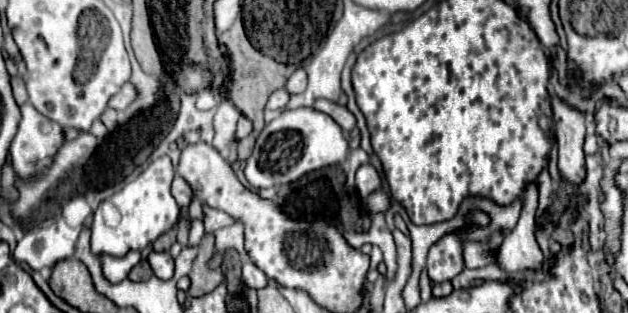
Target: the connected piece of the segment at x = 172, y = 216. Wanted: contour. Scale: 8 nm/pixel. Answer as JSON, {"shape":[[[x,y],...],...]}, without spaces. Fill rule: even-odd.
{"shape":[[[158,157],[154,159],[132,183],[128,183],[124,189],[114,193],[110,201],[120,211],[120,223],[116,227],[108,227],[102,219],[102,211],[94,211],[94,223],[92,223],[92,253],[94,255],[112,255],[112,257],[124,257],[128,251],[142,251],[148,245],[152,245],[160,235],[168,233],[180,219],[180,207],[174,201],[170,193],[170,185],[174,179],[174,167],[170,157]]]}

